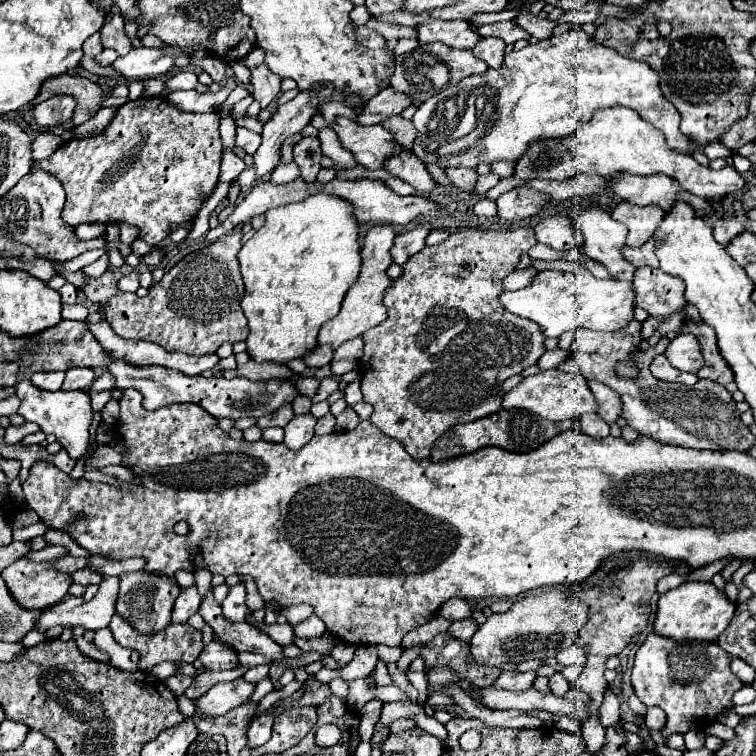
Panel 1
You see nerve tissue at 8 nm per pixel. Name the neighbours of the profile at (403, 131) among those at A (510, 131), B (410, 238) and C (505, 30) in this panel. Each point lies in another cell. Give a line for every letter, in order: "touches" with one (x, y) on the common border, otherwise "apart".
A: touches (414, 134)
B: apart
C: apart

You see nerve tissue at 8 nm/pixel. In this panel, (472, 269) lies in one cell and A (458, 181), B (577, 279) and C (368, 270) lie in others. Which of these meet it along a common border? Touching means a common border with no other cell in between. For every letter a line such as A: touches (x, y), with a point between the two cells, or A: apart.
A: apart
B: touches (519, 315)
C: touches (385, 308)

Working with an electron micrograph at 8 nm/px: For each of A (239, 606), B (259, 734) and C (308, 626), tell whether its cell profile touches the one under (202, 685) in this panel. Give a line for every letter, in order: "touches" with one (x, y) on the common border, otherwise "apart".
A: apart
B: apart
C: apart

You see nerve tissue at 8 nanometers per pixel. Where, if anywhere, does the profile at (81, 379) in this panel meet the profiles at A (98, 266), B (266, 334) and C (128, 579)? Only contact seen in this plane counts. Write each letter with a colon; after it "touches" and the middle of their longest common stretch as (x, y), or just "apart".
A: apart
B: apart
C: apart

